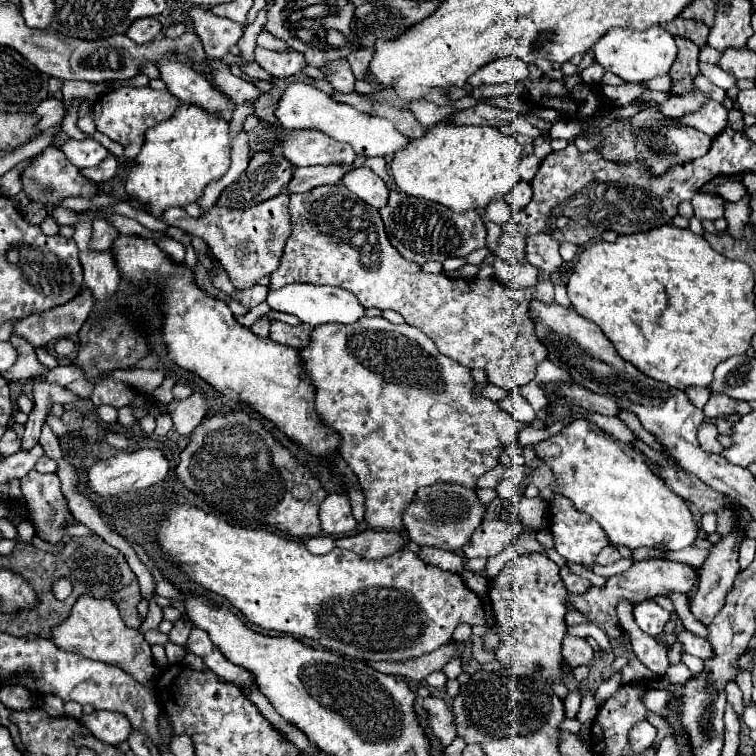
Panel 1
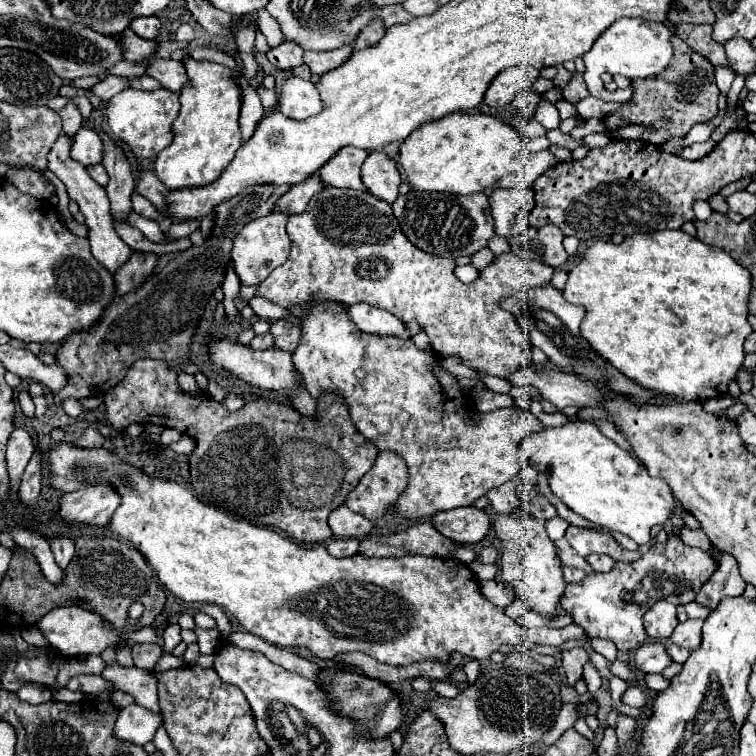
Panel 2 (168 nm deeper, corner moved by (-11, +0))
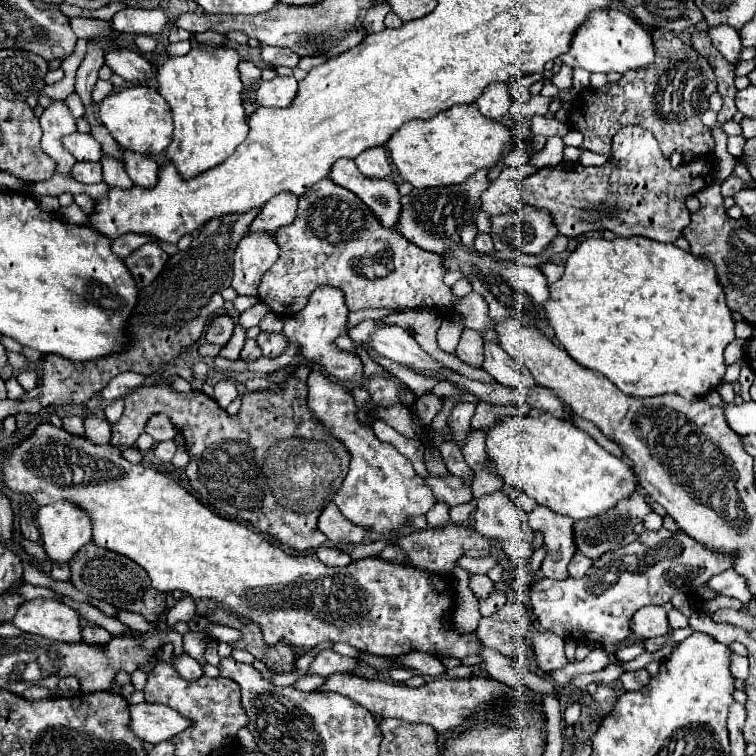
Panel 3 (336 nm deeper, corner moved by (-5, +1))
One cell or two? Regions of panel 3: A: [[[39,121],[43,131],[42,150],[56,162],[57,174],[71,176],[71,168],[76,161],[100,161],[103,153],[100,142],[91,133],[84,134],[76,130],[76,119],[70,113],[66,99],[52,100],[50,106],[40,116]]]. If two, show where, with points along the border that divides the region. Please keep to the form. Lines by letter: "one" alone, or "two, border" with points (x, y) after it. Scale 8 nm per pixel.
A: two, border (76, 131), (66, 134), (60, 141), (61, 145), (77, 160)

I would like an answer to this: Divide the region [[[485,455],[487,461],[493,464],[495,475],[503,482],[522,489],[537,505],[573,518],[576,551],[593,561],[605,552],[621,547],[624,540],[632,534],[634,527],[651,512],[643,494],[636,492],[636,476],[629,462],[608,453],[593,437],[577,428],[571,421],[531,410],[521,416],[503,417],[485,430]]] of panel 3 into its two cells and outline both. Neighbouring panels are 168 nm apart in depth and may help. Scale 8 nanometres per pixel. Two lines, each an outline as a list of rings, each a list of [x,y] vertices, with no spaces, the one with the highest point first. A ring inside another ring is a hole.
[[[537,411],[503,417],[485,430],[485,455],[503,482],[522,489],[537,505],[573,521],[607,513],[637,488],[636,476],[625,458],[608,453],[571,421]]]
[[[634,492],[628,498],[619,501],[613,509],[597,517],[573,521],[574,544],[576,551],[581,552],[591,560],[600,558],[605,552],[621,547],[624,540],[632,534],[634,527],[642,522],[644,516],[651,512],[650,505],[640,492]]]

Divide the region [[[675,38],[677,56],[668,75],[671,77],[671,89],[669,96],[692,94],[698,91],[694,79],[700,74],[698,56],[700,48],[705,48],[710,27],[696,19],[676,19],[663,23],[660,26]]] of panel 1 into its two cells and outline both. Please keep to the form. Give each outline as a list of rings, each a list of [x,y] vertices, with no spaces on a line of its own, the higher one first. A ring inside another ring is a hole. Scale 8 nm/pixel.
[[[677,16],[676,19],[663,23],[660,27],[665,29],[672,37],[682,37],[693,42],[696,47],[705,48],[708,45],[707,37],[710,27],[696,19],[686,20]]]
[[[682,37],[675,38],[675,43],[678,51],[668,71],[668,75],[671,77],[671,89],[669,89],[668,95],[692,94],[692,92],[698,91],[694,79],[700,74],[698,60],[700,48]]]

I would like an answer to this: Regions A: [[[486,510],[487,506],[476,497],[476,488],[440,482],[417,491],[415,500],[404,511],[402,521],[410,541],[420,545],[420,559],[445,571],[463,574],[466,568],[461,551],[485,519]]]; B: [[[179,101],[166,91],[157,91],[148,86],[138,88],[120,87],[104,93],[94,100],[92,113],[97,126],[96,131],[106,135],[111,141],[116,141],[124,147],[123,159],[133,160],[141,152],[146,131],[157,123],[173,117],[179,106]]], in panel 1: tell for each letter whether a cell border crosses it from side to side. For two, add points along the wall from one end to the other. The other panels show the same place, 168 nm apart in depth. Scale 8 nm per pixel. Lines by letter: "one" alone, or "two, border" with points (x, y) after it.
A: two, border (420, 546), (428, 545), (460, 553)
B: one

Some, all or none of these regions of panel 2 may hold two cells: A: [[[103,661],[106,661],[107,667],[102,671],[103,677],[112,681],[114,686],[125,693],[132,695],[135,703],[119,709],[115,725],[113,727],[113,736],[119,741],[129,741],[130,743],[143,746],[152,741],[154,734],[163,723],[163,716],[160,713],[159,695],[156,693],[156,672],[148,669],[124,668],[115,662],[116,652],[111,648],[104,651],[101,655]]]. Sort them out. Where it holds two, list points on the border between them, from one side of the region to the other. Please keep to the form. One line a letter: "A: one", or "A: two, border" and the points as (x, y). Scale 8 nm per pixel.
A: two, border (135, 703), (148, 709), (160, 715)

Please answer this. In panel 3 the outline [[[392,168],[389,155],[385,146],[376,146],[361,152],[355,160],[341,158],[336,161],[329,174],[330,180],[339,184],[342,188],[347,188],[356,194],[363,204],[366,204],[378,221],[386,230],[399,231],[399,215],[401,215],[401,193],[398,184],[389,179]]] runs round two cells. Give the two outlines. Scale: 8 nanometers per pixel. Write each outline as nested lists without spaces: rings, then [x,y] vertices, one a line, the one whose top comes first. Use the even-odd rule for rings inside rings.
[[[376,146],[361,152],[354,163],[364,176],[376,179],[389,179],[392,168],[385,146]]]
[[[341,158],[329,174],[330,180],[356,194],[366,204],[386,230],[399,231],[401,193],[398,184],[391,179],[368,178],[358,170],[354,160]]]

